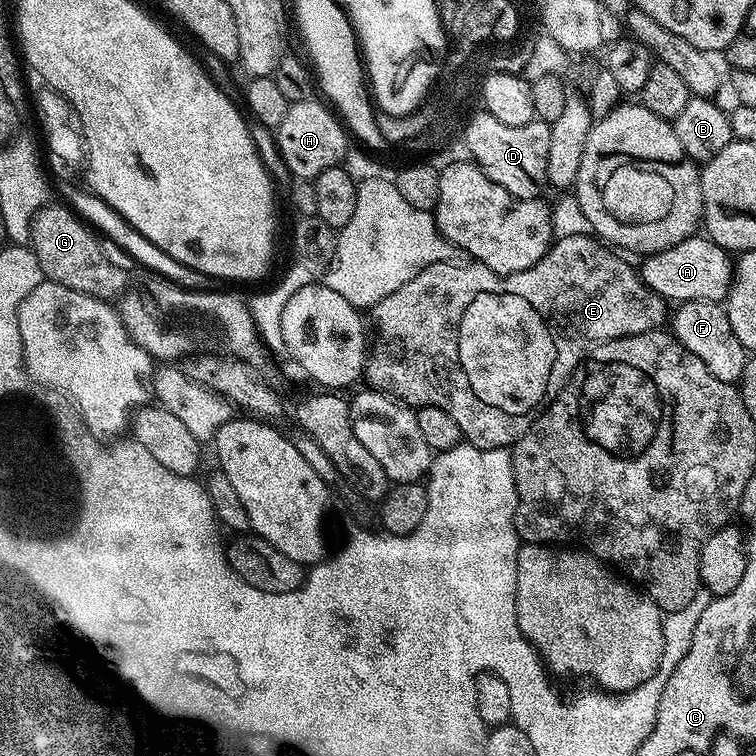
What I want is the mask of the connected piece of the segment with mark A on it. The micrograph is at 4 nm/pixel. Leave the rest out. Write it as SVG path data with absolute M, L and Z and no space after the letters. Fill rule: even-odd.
M697 234L688 240L678 242L678 246L670 246L670 250L645 255L643 260L644 265L639 265L638 271L644 285L669 302L686 300L720 302L727 297L728 287L732 285L733 257L704 234Z

